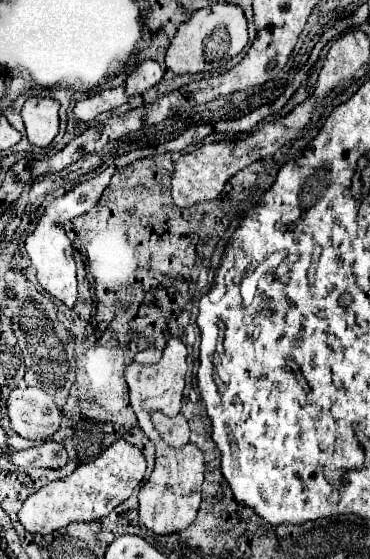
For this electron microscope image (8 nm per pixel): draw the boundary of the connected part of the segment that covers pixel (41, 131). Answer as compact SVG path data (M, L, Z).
M28 98L22 108L22 118L30 144L48 146L58 134L58 102L54 98Z

